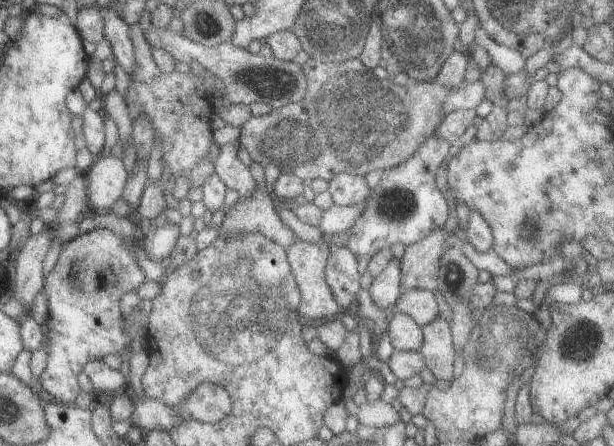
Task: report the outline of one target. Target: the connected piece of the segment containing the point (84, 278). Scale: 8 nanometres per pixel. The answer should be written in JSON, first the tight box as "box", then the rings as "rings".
{"box":[39,228,146,404],"rings":[[[95,228],[90,233],[78,235],[62,243],[57,261],[52,270],[43,277],[42,290],[46,294],[46,321],[43,330],[48,335],[47,361],[39,376],[42,389],[51,395],[56,402],[72,404],[81,391],[77,385],[78,373],[89,360],[101,360],[107,354],[118,355],[129,353],[130,339],[124,335],[124,318],[119,311],[118,303],[122,295],[134,292],[146,281],[136,262],[136,253],[140,249],[138,242],[126,245],[118,233],[108,229]]]}

